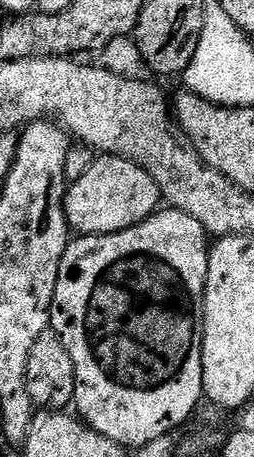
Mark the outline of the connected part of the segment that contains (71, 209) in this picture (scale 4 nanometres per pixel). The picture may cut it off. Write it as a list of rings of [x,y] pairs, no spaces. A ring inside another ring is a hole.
[[[92,167],[79,179],[70,182],[71,190],[63,201],[63,217],[75,235],[84,238],[108,237],[110,233],[132,229],[156,212],[157,205],[151,198],[152,186],[148,185],[123,169]]]

